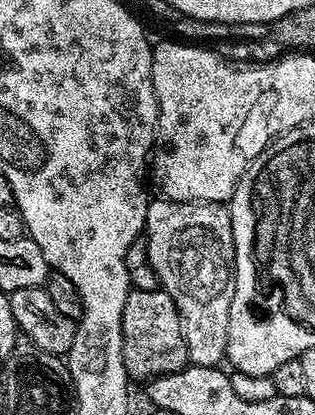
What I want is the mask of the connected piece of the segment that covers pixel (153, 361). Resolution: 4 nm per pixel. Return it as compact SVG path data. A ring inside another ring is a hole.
M128 291L123 310L123 360L128 376L142 381L172 375L188 366L183 320L167 291Z

